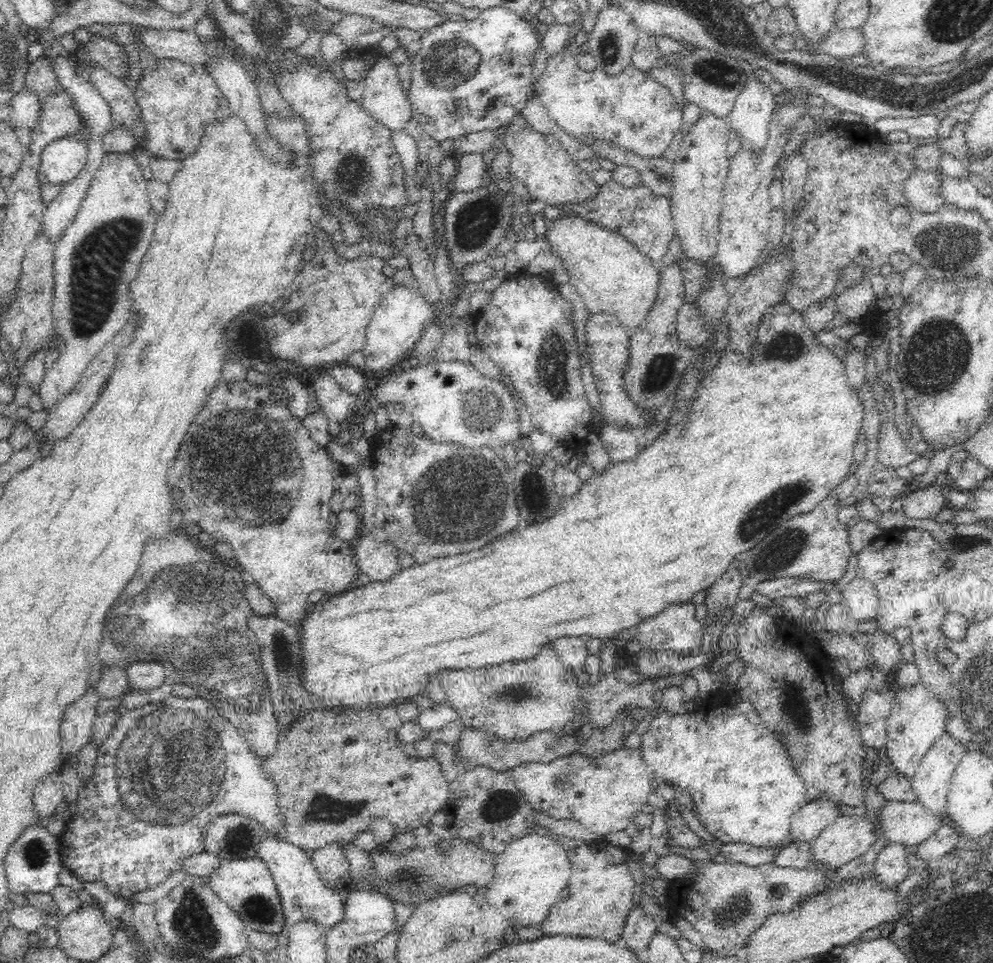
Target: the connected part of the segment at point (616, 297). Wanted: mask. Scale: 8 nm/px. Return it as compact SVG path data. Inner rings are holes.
M576 214L556 219L544 240L570 273L570 283L590 313L612 314L629 330L636 330L644 322L657 300L661 279L658 264L620 234Z

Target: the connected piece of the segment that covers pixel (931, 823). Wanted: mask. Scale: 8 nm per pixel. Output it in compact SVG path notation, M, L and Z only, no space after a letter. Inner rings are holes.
M886 800L878 818L886 845L904 844L910 850L925 842L945 821L944 816L908 800Z

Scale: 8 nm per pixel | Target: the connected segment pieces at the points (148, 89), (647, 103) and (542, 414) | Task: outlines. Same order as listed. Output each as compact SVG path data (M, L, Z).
M162 59L156 70L144 71L132 93L142 111L142 121L149 138L136 139L138 148L168 160L180 161L196 152L202 142L204 128L210 122L222 122L233 114L224 93L202 65Z
M559 52L547 58L547 65L537 80L534 90L548 111L550 118L560 128L576 139L586 137L600 138L609 145L622 146L628 152L638 154L642 158L661 157L666 148L672 144L682 124L682 108L674 101L668 87L656 81L647 71L642 71L636 65L630 64L620 74L610 76L601 68L594 71L582 71L576 65L574 54Z
M527 269L508 275L491 294L490 304L478 316L480 322L473 325L478 346L512 382L513 390L519 394L530 414L533 430L548 432L566 442L585 440L593 423L590 402L582 383L577 338L574 336L574 306L562 298L550 278L532 275Z

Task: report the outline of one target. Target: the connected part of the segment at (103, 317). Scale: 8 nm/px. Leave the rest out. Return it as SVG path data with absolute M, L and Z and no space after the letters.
M107 153L103 158L88 194L82 198L78 214L67 227L65 234L56 243L54 250L54 299L52 314L54 315L54 333L65 343L58 360L45 370L44 380L40 384L39 396L43 408L50 410L61 396L68 394L80 377L84 376L88 364L98 351L110 342L122 328L129 323L130 306L132 306L130 282L138 276L138 270L144 261L146 248L153 240L157 226L157 215L152 210L146 188L147 180L142 175L143 167L136 163L130 153Z

